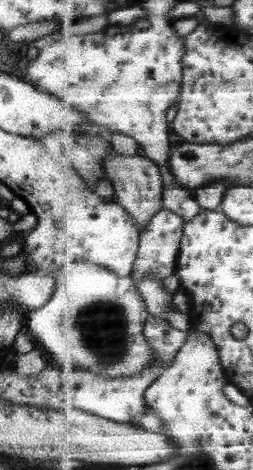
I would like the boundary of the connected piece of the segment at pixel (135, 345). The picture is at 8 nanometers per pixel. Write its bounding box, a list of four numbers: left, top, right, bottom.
[24,261,158,377]

